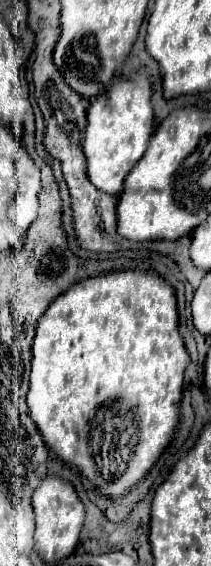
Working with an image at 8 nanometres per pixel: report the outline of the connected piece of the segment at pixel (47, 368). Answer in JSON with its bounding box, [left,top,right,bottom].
[27,269,189,499]

